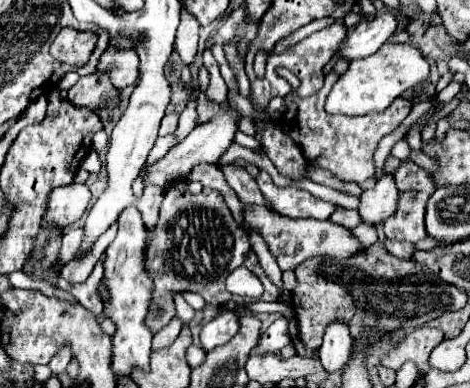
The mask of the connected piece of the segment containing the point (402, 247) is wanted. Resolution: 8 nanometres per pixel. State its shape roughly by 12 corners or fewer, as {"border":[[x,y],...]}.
{"border":[[383,240],[389,254],[397,258],[407,258],[415,252],[413,244]]}

